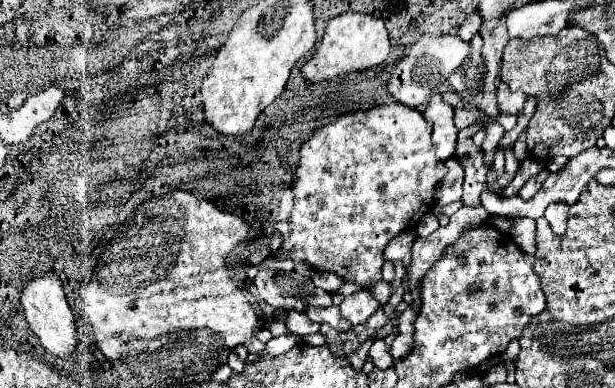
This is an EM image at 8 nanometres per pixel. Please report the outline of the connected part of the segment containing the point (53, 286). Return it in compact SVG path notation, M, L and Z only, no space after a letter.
M42 276L30 280L22 294L20 294L20 304L24 308L24 316L32 328L32 332L40 340L48 340L48 352L66 358L66 360L76 360L78 362L78 352L76 352L76 326L74 326L74 316L72 310L66 302L66 294L62 290L62 282L56 276Z

